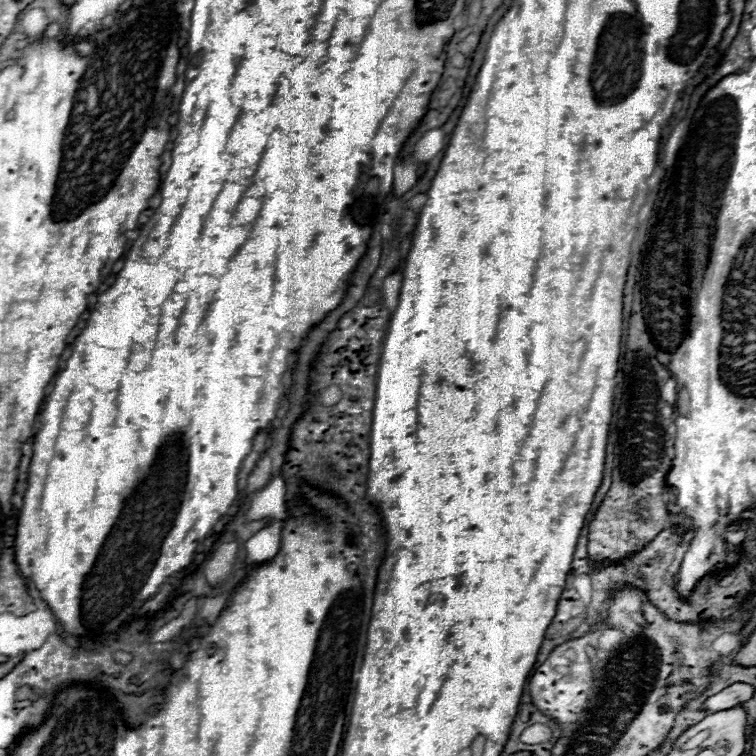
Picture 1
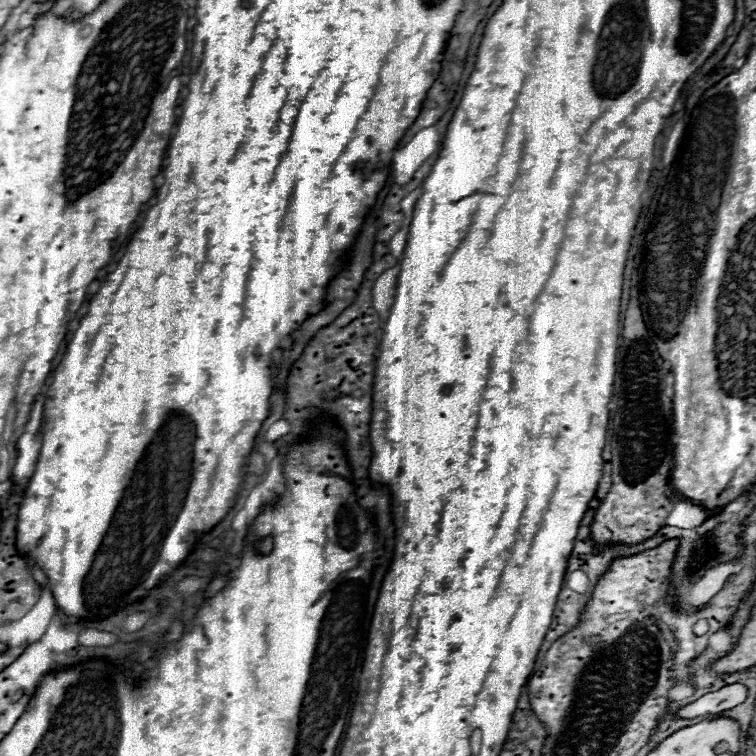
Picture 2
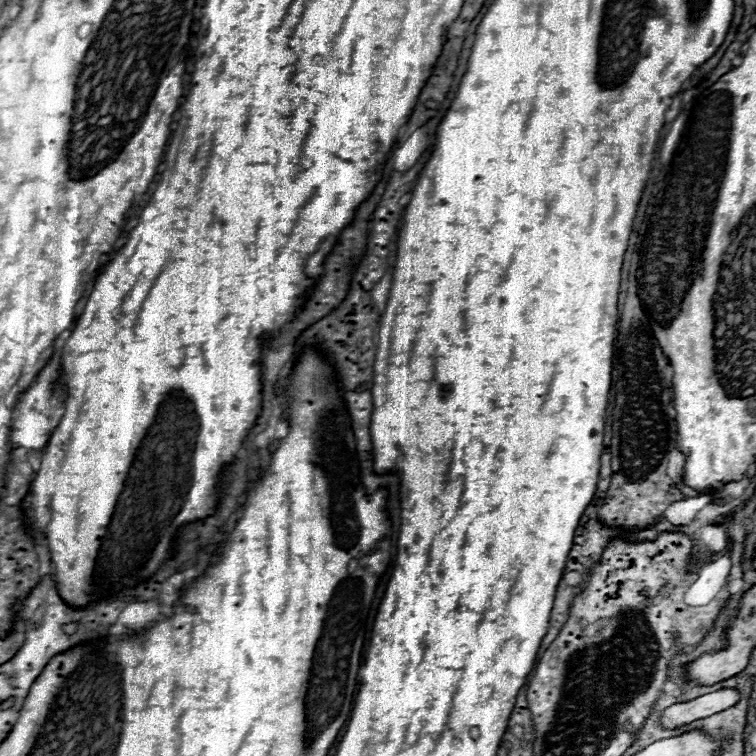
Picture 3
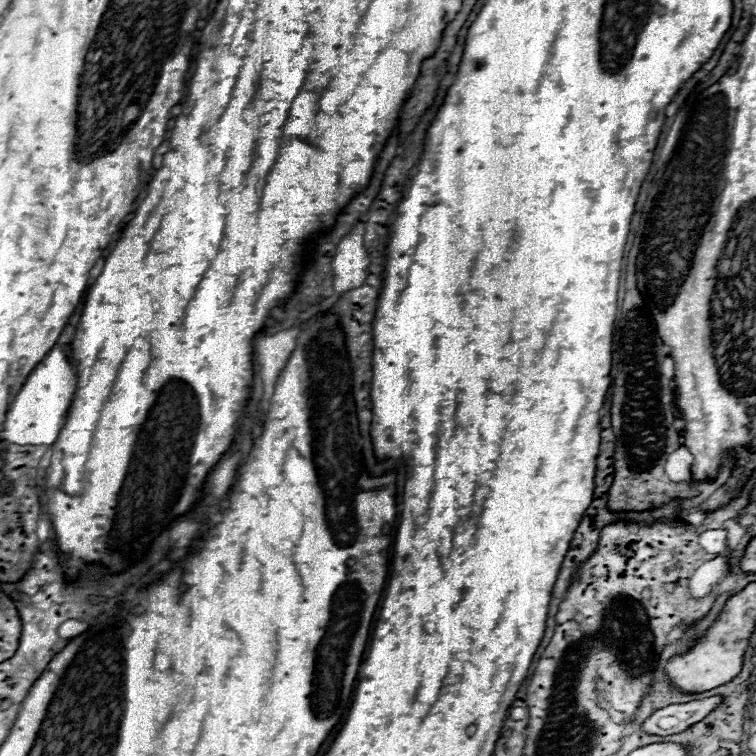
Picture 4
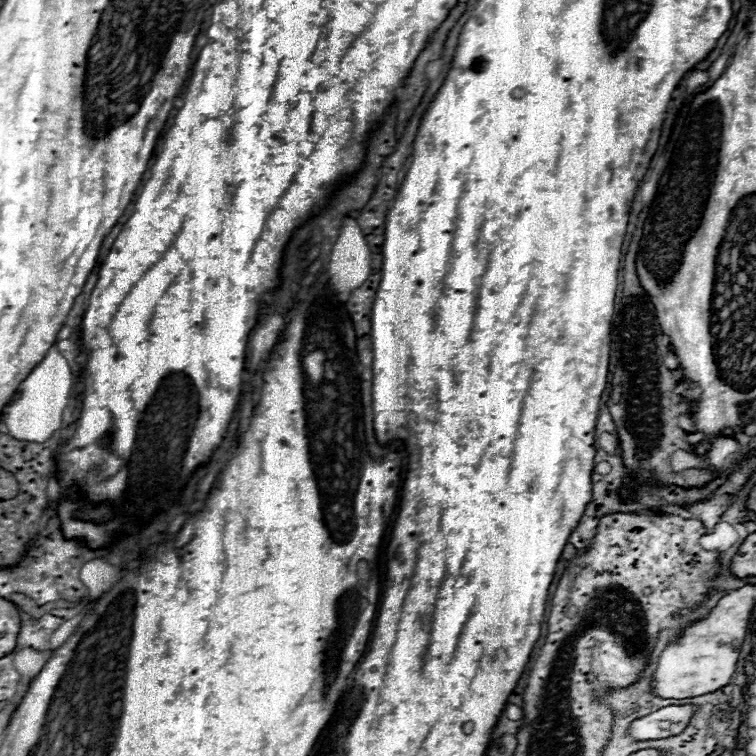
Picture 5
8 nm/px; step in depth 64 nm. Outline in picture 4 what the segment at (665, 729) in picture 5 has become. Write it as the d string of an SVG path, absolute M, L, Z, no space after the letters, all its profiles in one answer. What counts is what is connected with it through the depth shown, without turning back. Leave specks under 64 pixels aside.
M710 696L710 698L700 698L692 700L686 704L670 704L666 708L656 710L646 722L644 730L650 734L666 736L666 734L676 734L692 726L696 720L702 720L712 712L712 708L718 708L722 704L722 696Z

